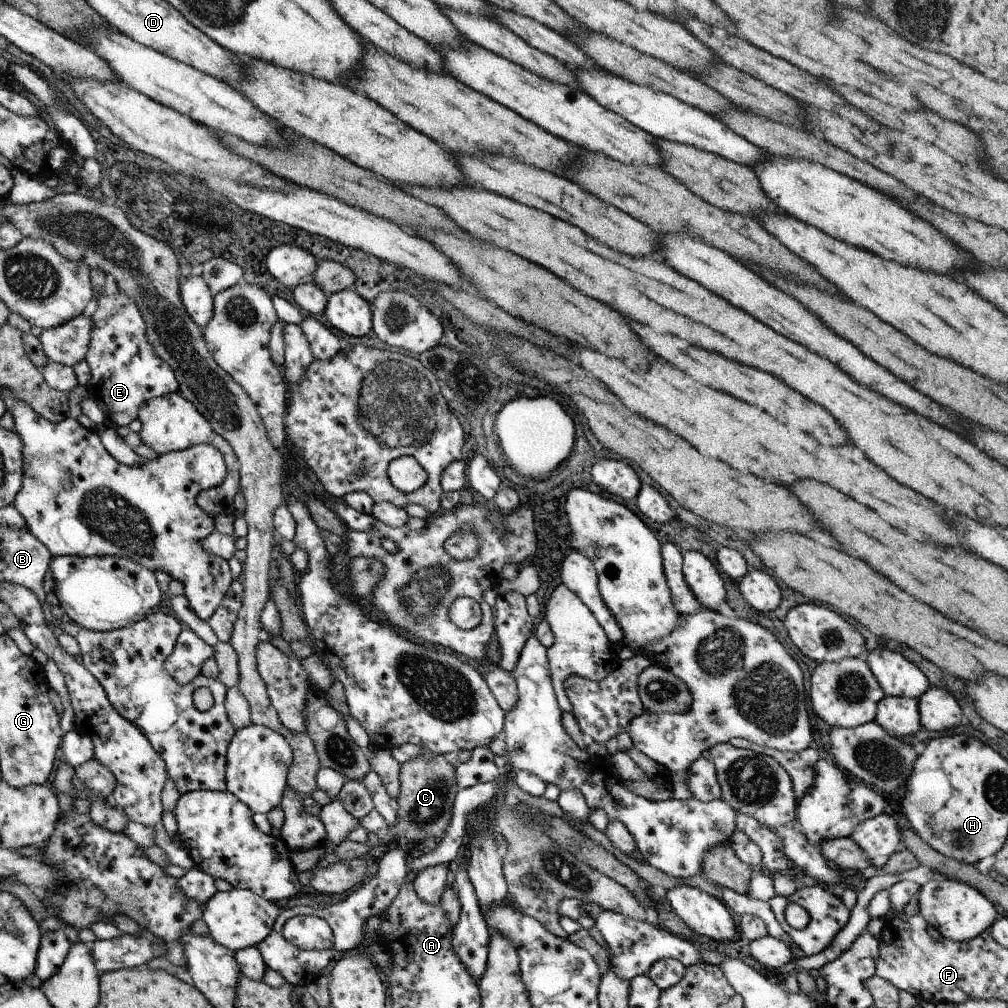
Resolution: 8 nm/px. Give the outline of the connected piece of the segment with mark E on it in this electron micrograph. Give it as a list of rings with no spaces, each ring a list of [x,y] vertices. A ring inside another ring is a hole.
[[[119,289],[111,296],[102,291],[96,298],[96,311],[90,317],[94,324],[92,340],[85,358],[91,370],[91,377],[87,384],[88,393],[96,401],[101,421],[114,427],[128,426],[134,418],[139,418],[139,412],[146,402],[160,395],[176,392],[180,388],[180,383],[173,368],[170,368],[170,365],[157,355],[156,349],[149,343],[145,319],[135,300]]]

